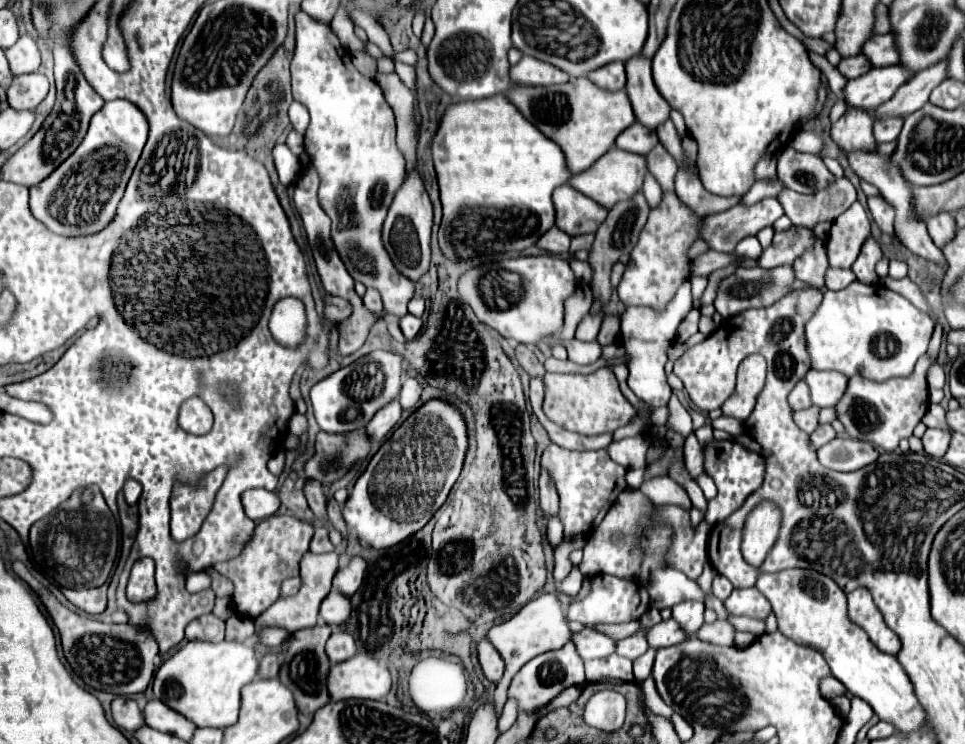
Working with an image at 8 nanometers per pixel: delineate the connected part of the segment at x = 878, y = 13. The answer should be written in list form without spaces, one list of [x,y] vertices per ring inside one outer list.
[[[879,3],[875,8],[875,28],[874,34],[886,34],[891,31],[891,25],[888,16],[888,6]]]

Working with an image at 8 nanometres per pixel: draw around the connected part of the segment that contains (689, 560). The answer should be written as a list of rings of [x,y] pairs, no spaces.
[[[659,506],[655,509],[655,520],[673,526],[675,542],[669,550],[673,566],[685,572],[689,578],[697,578],[708,562],[708,540],[711,527],[701,522],[697,528],[689,520],[689,512],[681,506]]]

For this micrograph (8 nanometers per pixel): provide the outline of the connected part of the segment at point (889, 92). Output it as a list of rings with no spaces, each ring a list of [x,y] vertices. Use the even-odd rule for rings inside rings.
[[[901,64],[887,66],[887,68],[873,68],[869,74],[849,80],[849,86],[845,88],[843,98],[853,108],[865,108],[873,112],[879,104],[891,100],[895,92],[903,84],[907,84],[913,76],[915,72]]]

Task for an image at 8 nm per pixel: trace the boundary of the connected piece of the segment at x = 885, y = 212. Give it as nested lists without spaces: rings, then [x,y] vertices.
[[[867,198],[867,204],[869,204],[869,210],[871,210],[871,216],[875,220],[875,224],[881,228],[881,232],[885,232],[887,236],[893,236],[893,218],[895,218],[895,212],[893,208],[881,198]]]

